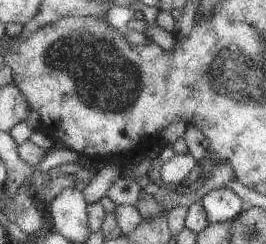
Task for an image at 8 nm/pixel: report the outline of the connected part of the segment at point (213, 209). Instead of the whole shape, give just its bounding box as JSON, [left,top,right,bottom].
[200,186,245,223]

